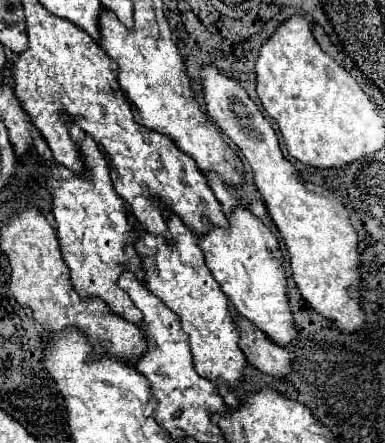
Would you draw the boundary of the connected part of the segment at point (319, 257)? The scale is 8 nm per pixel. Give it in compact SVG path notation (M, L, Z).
M212 64L200 68L200 80L208 116L242 150L252 168L254 184L268 208L270 218L284 238L298 292L316 312L330 318L342 332L360 332L364 328L364 312L358 304L358 236L350 226L344 204L324 186L306 184L300 180L294 164L284 158L278 136L270 122L262 116L238 80L226 76Z

